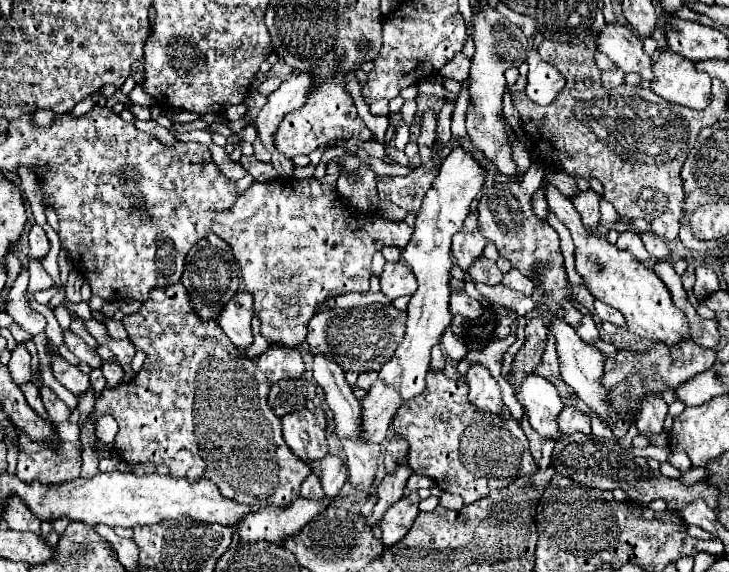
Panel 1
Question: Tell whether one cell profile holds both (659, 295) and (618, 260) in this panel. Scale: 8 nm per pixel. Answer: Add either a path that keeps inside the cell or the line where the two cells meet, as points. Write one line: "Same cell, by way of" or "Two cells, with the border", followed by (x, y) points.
Same cell, by way of (638, 278)

